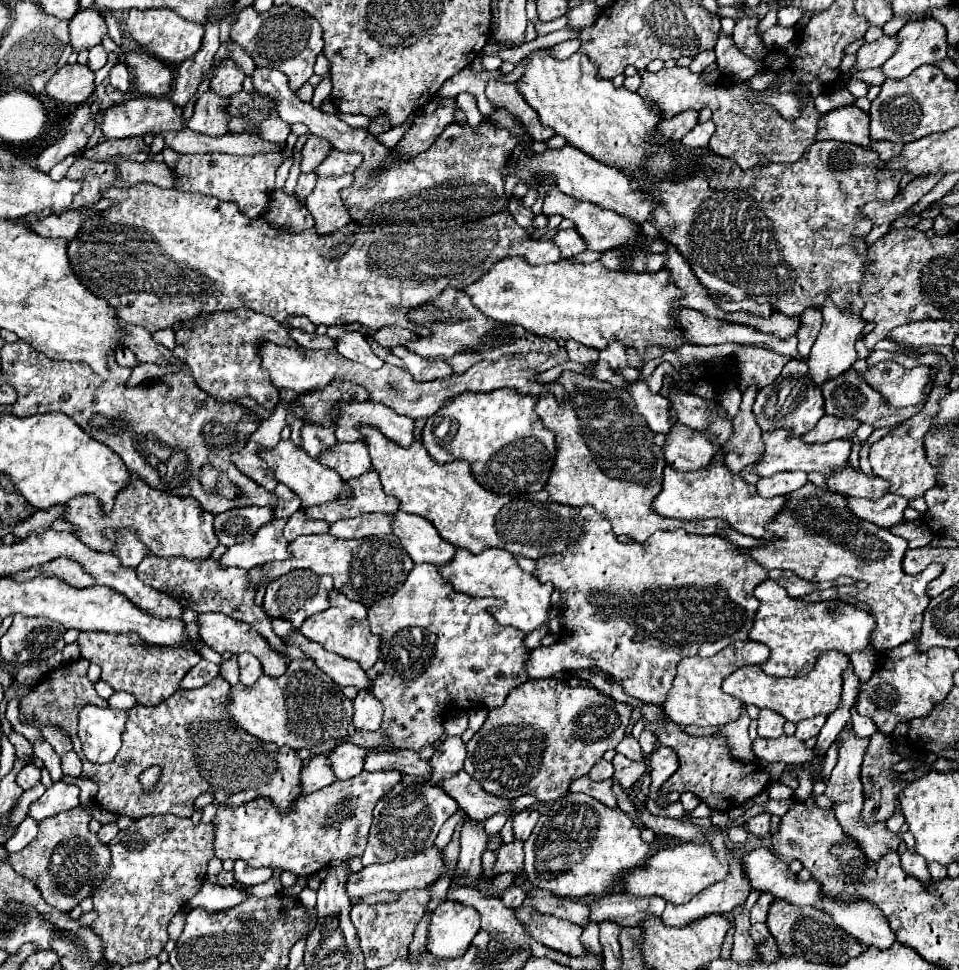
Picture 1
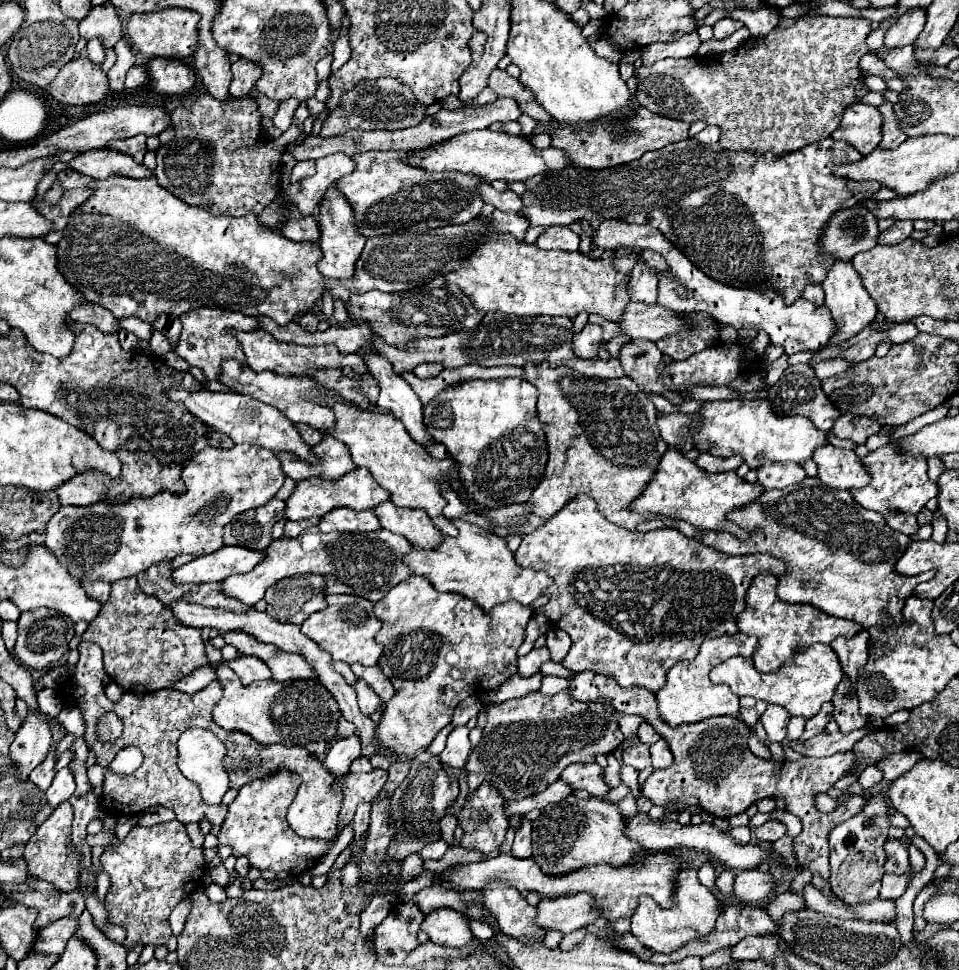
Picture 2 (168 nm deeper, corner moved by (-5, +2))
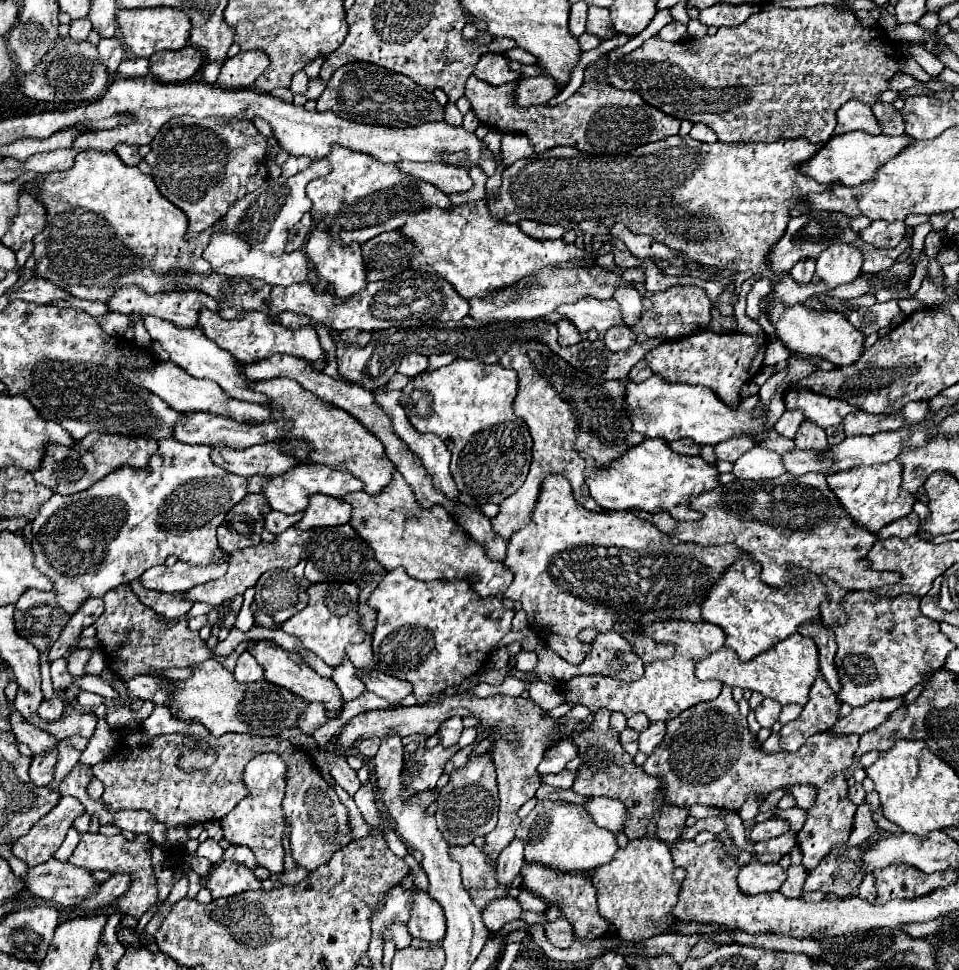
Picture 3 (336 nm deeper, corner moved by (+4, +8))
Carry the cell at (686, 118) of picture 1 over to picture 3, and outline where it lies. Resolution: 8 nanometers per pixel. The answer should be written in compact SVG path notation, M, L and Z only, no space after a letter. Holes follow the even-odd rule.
M476 76L466 80L466 96L472 104L472 112L480 120L480 124L500 130L500 132L516 132L526 134L534 152L542 152L554 146L572 146L582 152L592 154L618 154L630 152L642 144L664 140L672 134L678 134L680 120L666 116L662 110L646 104L642 96L630 90L618 90L610 84L602 84L598 80L584 82L572 98L558 106L538 104L538 106L518 106L514 102L518 80L492 86Z

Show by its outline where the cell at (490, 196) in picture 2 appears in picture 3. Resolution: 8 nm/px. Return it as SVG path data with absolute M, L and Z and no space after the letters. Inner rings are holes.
M396 162L398 170L434 184L436 188L440 188L446 194L452 192L466 192L472 188L472 180L468 176L466 168L454 168L454 166L446 166L440 162Z

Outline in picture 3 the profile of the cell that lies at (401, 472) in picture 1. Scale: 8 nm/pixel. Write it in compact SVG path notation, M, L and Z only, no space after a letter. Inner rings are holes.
M270 378L250 382L250 390L268 396L270 402L270 422L288 422L288 434L284 434L276 444L280 446L282 454L294 454L292 442L300 440L310 446L308 460L310 464L322 464L334 470L348 470L352 476L364 482L364 492L378 494L384 486L390 484L394 464L384 454L382 442L368 432L358 420L354 420L348 412L322 402L318 396L302 390L298 382L290 378Z

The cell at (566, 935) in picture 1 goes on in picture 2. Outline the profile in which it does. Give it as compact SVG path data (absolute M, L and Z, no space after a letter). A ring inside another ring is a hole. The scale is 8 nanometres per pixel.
M487 884L483 892L483 906L497 918L503 934L533 942L547 934L547 930L535 922L537 906L529 906L519 890L507 884Z

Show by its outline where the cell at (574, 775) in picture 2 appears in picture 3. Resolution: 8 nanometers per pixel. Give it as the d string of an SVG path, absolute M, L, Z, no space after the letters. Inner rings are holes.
M570 738L558 740L552 748L546 750L542 762L538 764L538 772L540 774L558 774L574 758L576 758L576 746L574 746L574 742Z

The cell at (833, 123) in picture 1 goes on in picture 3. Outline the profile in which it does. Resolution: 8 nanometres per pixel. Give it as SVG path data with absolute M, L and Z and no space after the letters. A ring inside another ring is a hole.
M854 100L846 102L836 112L836 118L838 118L838 124L836 124L834 134L844 134L852 130L862 130L868 134L882 134L880 124L876 116L872 114L872 108L862 102L854 102Z

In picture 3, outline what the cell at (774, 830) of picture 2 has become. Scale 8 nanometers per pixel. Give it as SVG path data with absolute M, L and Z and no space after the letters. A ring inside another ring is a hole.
M770 818L762 824L754 824L754 828L748 832L748 838L752 842L764 842L764 840L770 840L770 838L776 838L784 832L790 830L790 824L786 820L780 820L780 818Z

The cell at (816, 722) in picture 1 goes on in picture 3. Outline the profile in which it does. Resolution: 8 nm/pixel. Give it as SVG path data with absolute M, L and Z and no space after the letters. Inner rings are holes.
M818 674L814 686L810 688L810 696L802 714L782 728L780 748L786 752L796 752L806 742L806 738L810 738L816 732L830 730L838 722L838 718L840 700L832 692L824 676Z

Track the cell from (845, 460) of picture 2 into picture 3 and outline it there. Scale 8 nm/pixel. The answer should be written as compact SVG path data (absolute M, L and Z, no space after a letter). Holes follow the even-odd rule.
M804 420L804 422L800 424L794 442L796 442L796 446L802 448L802 450L808 450L808 448L826 450L826 446L828 446L828 440L826 440L826 432L824 432L824 428L816 426L812 420Z

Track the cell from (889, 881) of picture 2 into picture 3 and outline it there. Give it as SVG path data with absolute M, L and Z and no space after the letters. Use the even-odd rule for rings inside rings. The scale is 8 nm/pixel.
M866 874L864 880L862 880L862 886L858 886L858 896L862 900L868 900L868 902L872 902L876 898L876 888L874 888L874 880L872 878L874 878L872 874Z

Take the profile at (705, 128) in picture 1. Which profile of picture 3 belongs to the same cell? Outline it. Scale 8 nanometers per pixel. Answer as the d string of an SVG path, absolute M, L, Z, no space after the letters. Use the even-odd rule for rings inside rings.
M694 124L694 126L692 126L692 130L690 130L690 136L692 136L694 140L698 140L698 142L708 142L708 144L718 142L716 132L714 132L712 128L704 126L704 124Z

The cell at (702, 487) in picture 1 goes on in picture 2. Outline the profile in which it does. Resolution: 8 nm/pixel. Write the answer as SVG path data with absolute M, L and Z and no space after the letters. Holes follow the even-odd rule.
M669 448L659 462L659 468L655 470L655 476L651 478L651 484L645 488L643 496L631 504L631 508L639 514L673 514L681 520L687 520L693 526L709 528L717 532L729 532L739 538L749 536L747 530L739 528L735 522L727 520L727 514L743 508L751 502L755 502L763 494L763 486L757 482L747 482L739 478L735 472L721 472L721 474L709 474L697 468L691 460L687 460L679 450Z

